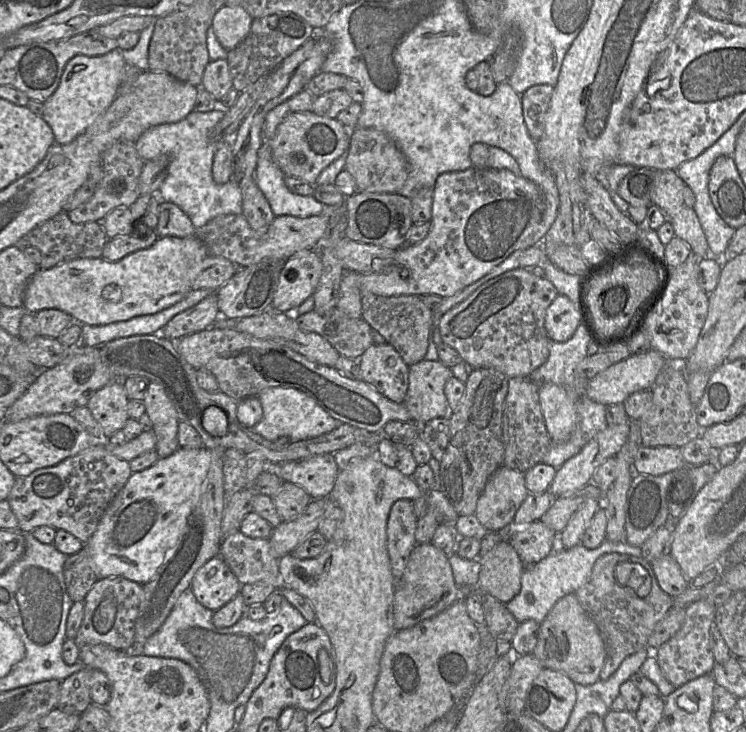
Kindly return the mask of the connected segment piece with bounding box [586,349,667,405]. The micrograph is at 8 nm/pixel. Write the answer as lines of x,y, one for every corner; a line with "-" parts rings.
653,349
642,354
631,355
589,379
586,396
603,405
623,403
632,393
651,389
666,365
667,358

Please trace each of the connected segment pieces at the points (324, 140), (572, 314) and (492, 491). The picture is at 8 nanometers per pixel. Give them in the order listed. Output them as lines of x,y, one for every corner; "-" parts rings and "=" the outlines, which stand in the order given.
312,111
290,112
270,141
273,160
284,174
309,184
315,184
322,170
348,150
349,145
350,129
336,118
319,116
=
558,294
545,313
544,327
549,339
555,342
566,342
573,336
580,324
584,323
578,298
575,304
567,296
=
502,465
486,482
474,515
488,532
514,523
514,516
528,495
524,475

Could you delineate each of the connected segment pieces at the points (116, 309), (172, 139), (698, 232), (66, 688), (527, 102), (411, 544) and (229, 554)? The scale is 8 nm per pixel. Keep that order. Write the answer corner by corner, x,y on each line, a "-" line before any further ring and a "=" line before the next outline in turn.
167,236
158,238
151,247
133,252
119,261
107,261
102,257
74,259
49,269
39,269
26,287
23,307
31,313
58,309
69,314
77,323
89,325
107,325
155,314
176,304
192,290
194,266
208,256
207,247
196,236
=
218,107
209,112
194,110
178,123
163,125
163,127
151,127
151,130
146,130
135,142
137,152
143,161
152,160
162,155
169,157
170,163
167,176
162,182
157,195
161,201
171,202
179,206
188,215
195,229
201,228
218,216
242,214
243,211
241,189
233,179
233,174
225,184
216,184
212,176
213,160
220,142
211,140
209,132
224,115
225,110
=
682,206
680,210
668,217
667,220
674,227
675,236
684,240
693,253
701,258
710,256
705,234
693,208
=
83,667
61,681
57,709
74,715
81,715
92,703
90,696
92,668
=
538,84
531,86
521,95
524,122
535,141
538,141
544,132
545,118
553,92
553,86
=
399,499
393,503
386,533
391,571
395,580
403,575
409,556
417,545
415,539
417,523
413,501
=
240,530
223,539
220,556
224,559
241,585
264,582
281,592
279,559
274,555
269,538
251,538

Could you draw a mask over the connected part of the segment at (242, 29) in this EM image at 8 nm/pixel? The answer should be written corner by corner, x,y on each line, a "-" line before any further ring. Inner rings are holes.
224,5
214,15
212,28
227,51
234,49
248,35
253,18
241,6

